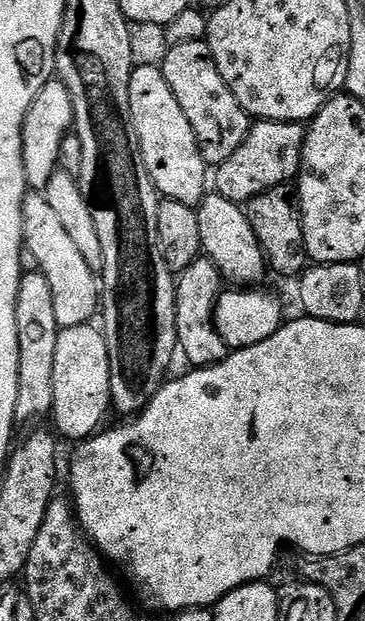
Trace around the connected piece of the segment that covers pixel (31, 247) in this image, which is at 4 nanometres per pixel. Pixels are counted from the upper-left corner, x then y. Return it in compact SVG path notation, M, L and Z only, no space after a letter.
M38 190L27 191L22 203L22 238L25 251L35 260L37 271L48 278L48 286L52 288L52 307L56 313L59 329L80 326L91 323L100 312L100 284L96 279L95 269L84 262L80 250L68 238L52 211L48 206L45 195Z

